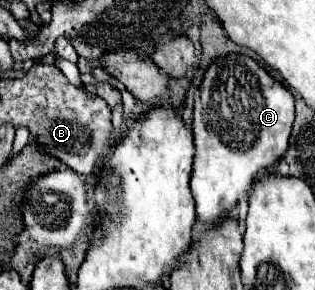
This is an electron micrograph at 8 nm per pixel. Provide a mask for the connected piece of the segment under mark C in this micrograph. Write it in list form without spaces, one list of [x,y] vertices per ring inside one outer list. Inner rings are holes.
[[[229,53],[215,57],[195,93],[193,135],[195,135],[195,167],[191,175],[191,191],[197,203],[197,219],[217,221],[229,213],[239,195],[245,193],[289,147],[291,125],[295,117],[295,99],[279,81],[275,81],[253,57]]]

